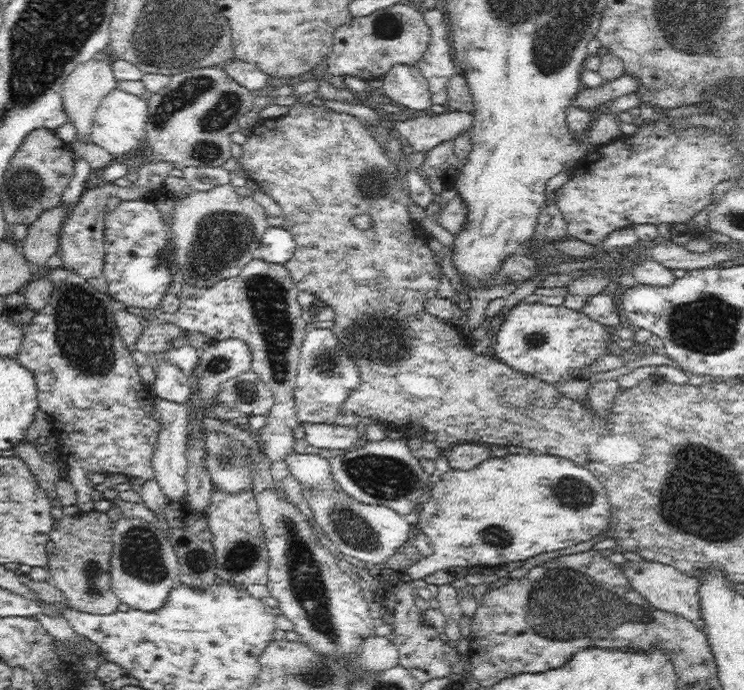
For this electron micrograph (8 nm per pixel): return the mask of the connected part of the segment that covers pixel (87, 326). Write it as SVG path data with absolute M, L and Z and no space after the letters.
M65 267L54 268L54 270L48 272L44 278L47 278L47 280L52 282L53 286L55 286L54 297L35 314L33 321L26 326L26 332L24 332L24 338L22 338L22 344L20 344L20 350L16 359L26 370L29 370L33 374L34 380L37 382L37 401L39 402L39 409L50 415L54 426L52 435L57 438L60 444L55 451L55 457L56 460L62 462L66 467L66 476L74 486L74 489L76 489L76 506L80 508L81 512L90 512L95 510L95 501L92 500L91 497L95 486L87 478L89 473L100 473L104 476L122 474L129 479L142 478L145 482L155 478L152 456L162 427L161 423L152 415L152 410L155 410L152 406L153 395L150 393L148 386L142 383L137 369L138 365L136 365L131 355L131 350L122 340L118 323L116 323L116 319L114 318L114 311L112 311L113 298L106 292L99 291L92 287L92 285L88 283L88 280L79 276L76 271L68 270Z

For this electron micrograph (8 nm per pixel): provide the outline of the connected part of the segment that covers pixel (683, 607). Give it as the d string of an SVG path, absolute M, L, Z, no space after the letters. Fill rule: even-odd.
M627 560L619 564L620 570L630 581L632 588L639 592L657 610L678 614L703 630L702 609L700 609L699 596L697 595L699 579L680 572L672 565L642 560L633 562Z

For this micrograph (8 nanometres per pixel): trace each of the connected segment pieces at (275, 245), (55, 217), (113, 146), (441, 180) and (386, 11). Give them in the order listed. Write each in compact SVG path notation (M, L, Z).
M269 226L256 250L256 258L274 264L285 264L294 256L294 237L284 227Z
M60 204L44 211L27 228L26 237L18 244L33 269L46 265L50 256L58 254L61 226L68 212L68 206Z
M113 88L102 100L94 114L91 143L106 149L113 157L121 157L130 150L139 149L145 141L147 125L147 100Z
M446 140L446 142L438 144L436 148L425 152L419 172L428 179L433 193L440 194L443 190L455 188L461 168L462 162L454 153L453 140Z
M394 4L368 16L355 16L350 24L334 30L333 48L324 59L326 74L352 74L364 80L382 79L394 64L417 65L431 40L431 29L421 10Z

